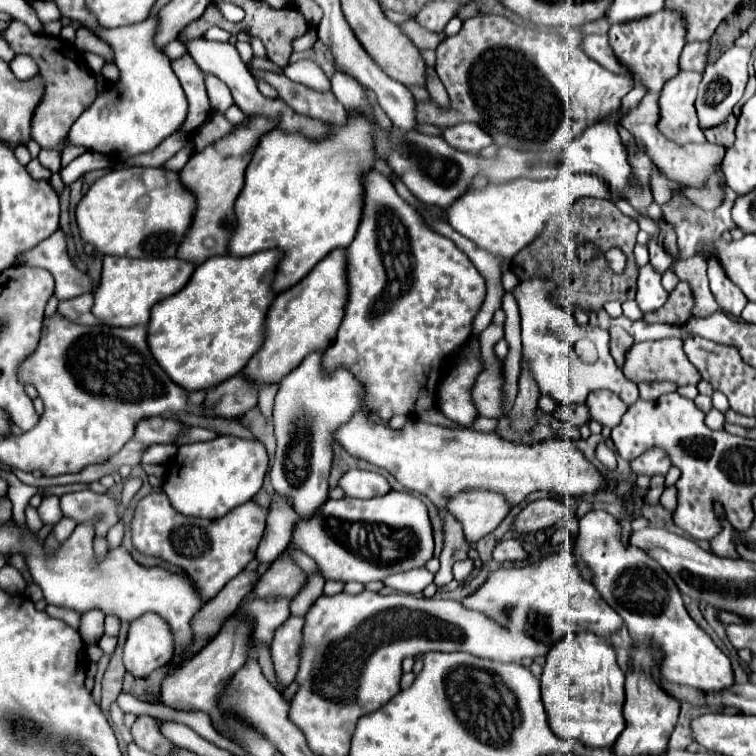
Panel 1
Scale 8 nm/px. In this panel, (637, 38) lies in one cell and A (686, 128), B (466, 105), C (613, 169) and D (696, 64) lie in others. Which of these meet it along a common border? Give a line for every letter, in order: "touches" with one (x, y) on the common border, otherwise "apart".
A: touches (667, 80)
B: touches (632, 79)
C: touches (643, 86)
D: touches (679, 56)

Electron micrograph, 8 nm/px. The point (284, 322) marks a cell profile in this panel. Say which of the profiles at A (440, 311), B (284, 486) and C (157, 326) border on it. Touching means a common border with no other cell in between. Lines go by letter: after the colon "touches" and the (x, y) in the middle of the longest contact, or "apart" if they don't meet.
A: touches (345, 301)
B: touches (300, 363)
C: touches (262, 333)

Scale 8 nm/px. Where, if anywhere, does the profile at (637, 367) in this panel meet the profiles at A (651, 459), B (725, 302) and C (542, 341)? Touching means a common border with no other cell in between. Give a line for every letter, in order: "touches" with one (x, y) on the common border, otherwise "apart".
A: apart
B: apart
C: touches (628, 377)

